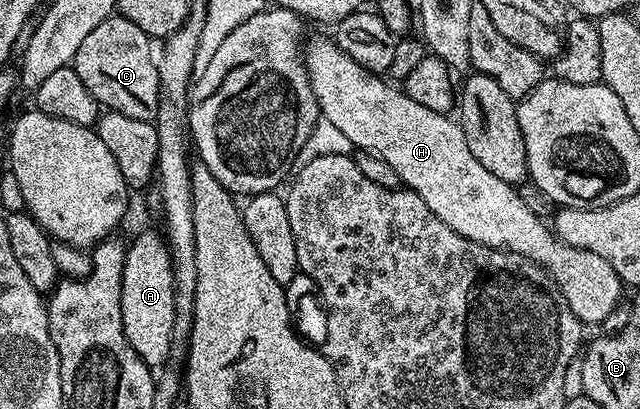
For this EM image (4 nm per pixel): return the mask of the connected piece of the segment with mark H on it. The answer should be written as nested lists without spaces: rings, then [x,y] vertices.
[[[331,38],[314,40],[303,48],[302,54],[321,116],[350,137],[353,148],[374,153],[386,165],[394,165],[401,184],[418,193],[430,213],[446,221],[454,233],[484,247],[524,255],[543,267],[581,324],[600,325],[621,306],[622,281],[610,261],[557,239],[555,230],[530,211],[513,184],[498,181],[470,153],[470,145],[466,145],[466,137],[455,118],[418,105],[399,86],[377,72],[367,71],[354,57],[342,53]]]

